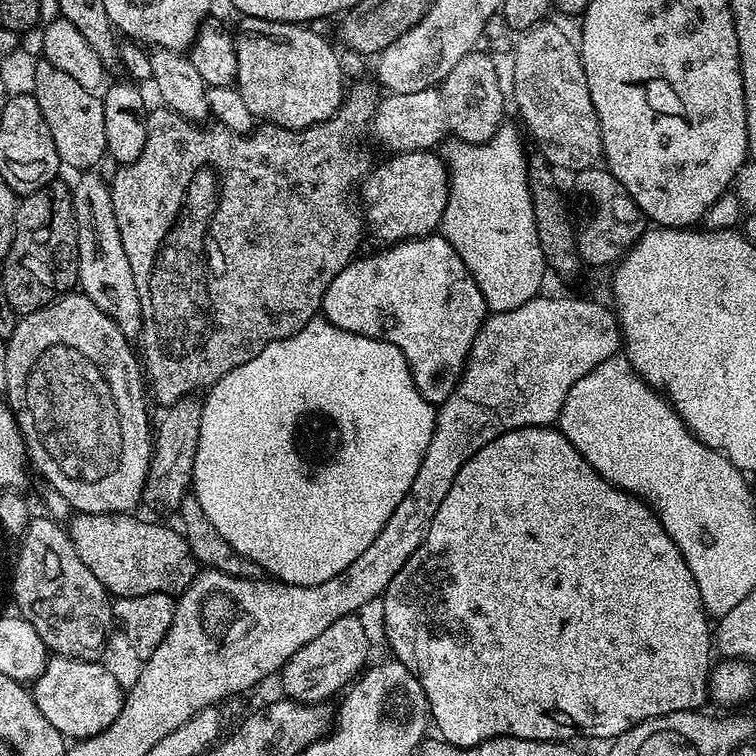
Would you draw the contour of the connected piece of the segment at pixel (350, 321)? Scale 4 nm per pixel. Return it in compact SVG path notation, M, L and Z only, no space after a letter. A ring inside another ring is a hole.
M439 234L419 236L416 240L401 240L383 250L385 252L376 252L373 256L361 255L330 282L322 305L323 319L347 332L398 346L422 398L434 406L442 405L456 387L474 338L489 315L488 303L482 298L482 290L478 290L478 282L474 282L470 270L466 270L462 258L458 258L446 237Z

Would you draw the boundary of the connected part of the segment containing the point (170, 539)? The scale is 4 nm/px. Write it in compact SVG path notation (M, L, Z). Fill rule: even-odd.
M76 512L68 522L66 531L74 542L74 550L78 550L78 558L90 566L94 578L98 578L98 582L102 582L102 586L113 597L155 592L179 594L190 586L198 571L188 543L175 527L151 524L127 512Z

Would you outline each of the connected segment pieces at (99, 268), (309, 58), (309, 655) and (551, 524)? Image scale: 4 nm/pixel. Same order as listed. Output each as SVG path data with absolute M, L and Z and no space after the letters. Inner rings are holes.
M84 170L70 188L72 217L76 219L78 238L78 262L76 279L79 291L98 306L120 327L129 342L140 335L142 302L138 298L138 286L134 286L134 270L130 270L130 258L122 247L122 234L118 234L118 222L114 218L114 202L109 181L99 176L99 171Z
M244 16L241 24L234 28L238 74L234 87L242 94L250 114L266 124L277 124L283 128L309 128L335 116L346 95L344 72L340 60L332 49L329 37L319 36L303 23L287 24L281 20L263 20Z
M357 615L343 616L287 660L280 671L285 697L303 704L325 703L364 670L370 658L370 638L359 620Z
M552 426L510 430L506 434L494 438L486 446L482 446L482 450L474 453L460 467L450 486L450 491L446 493L446 498L442 498L442 506L438 506L438 514L434 514L434 518L430 522L430 530L426 534L426 538L418 546L418 550L414 550L414 554L410 554L406 566L402 566L402 570L398 570L398 574L394 574L390 586L382 597L383 604L384 632L388 635L389 646L392 647L391 655L400 660L402 666L406 666L418 678L418 682L426 694L431 723L434 725L435 731L436 728L440 731L437 732L439 739L459 748L478 746L495 736L517 736L527 740L555 740L557 742L572 742L577 739L575 736L593 736L596 740L608 742L650 718L658 718L662 714L671 712L691 712L703 709L705 707L704 699L707 701L710 696L708 678L710 665L713 663L712 656L714 657L714 636L710 631L710 624L708 628L710 617L704 610L702 594L698 594L698 582L694 582L694 574L690 574L690 566L686 566L686 558L682 558L678 546L674 546L670 534L666 534L656 513L639 496L632 496L621 488L614 487L606 478L599 476L594 470L594 466L590 466L590 462L586 462L586 458L582 454L578 454L578 450L574 450L570 441Z

